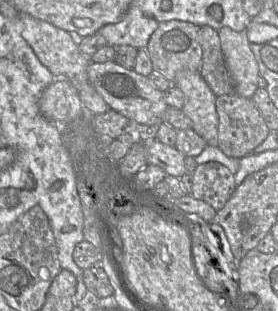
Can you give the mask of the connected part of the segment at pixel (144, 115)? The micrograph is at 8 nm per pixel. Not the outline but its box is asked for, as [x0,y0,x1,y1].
[87,62,169,125]

